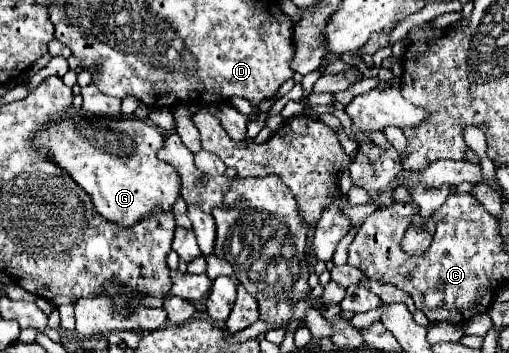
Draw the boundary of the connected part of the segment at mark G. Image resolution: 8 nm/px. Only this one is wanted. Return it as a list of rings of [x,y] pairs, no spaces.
[[[65,117],[45,129],[39,139],[35,139],[35,143],[45,147],[49,159],[63,167],[75,179],[75,183],[79,183],[79,187],[91,195],[99,215],[121,227],[133,227],[157,211],[169,211],[181,197],[179,175],[171,165],[157,159],[157,151],[163,147],[165,139],[167,137],[155,125],[135,117]]]

